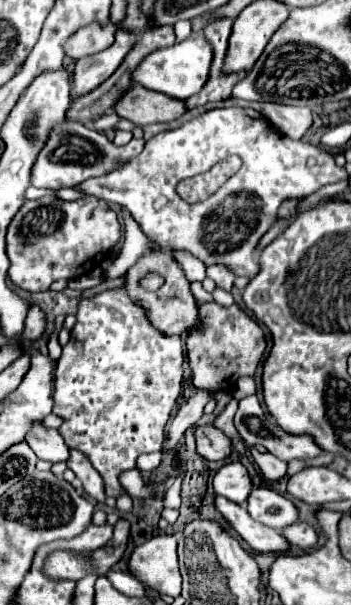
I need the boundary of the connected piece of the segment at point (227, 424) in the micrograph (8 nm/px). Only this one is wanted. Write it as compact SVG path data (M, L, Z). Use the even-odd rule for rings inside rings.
M232 399L232 401L226 405L226 409L220 413L220 417L214 421L214 427L218 427L220 431L224 431L224 433L230 435L230 437L238 437L238 431L236 431L234 423L232 423L234 413L236 413L236 405L238 405L238 401Z

